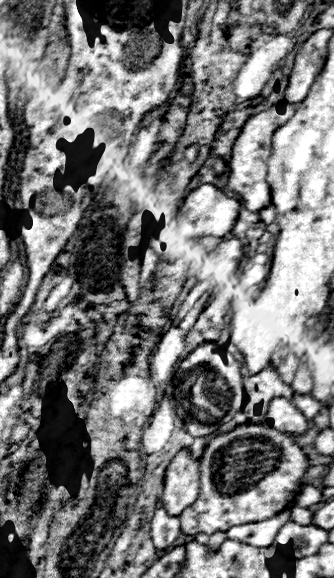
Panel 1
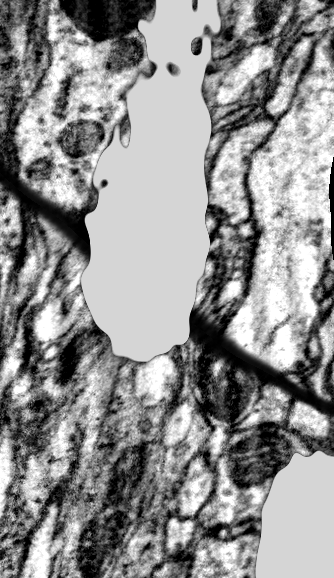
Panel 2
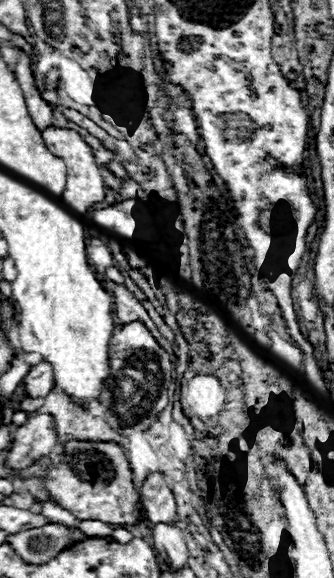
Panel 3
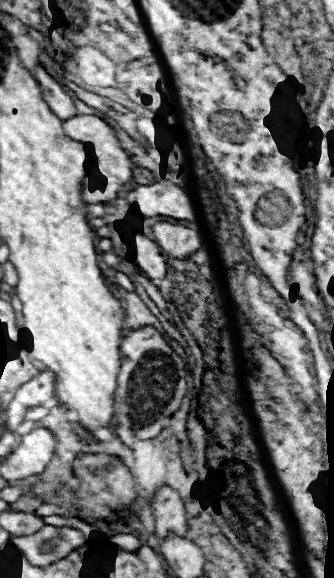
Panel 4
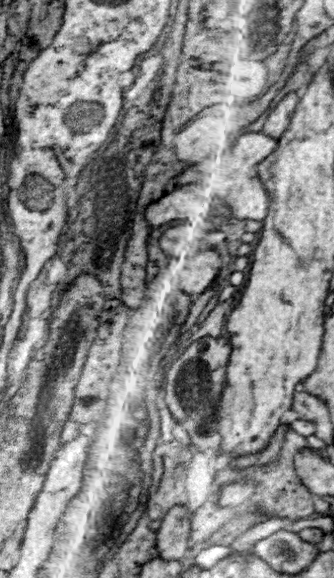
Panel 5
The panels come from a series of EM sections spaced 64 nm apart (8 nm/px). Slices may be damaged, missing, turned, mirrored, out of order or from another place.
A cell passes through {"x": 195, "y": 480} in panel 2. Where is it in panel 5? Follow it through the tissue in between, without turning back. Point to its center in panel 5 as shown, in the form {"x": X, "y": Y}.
{"x": 171, "y": 537}

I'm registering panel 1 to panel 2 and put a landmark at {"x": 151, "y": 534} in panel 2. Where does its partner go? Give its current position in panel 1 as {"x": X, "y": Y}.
{"x": 136, "y": 537}

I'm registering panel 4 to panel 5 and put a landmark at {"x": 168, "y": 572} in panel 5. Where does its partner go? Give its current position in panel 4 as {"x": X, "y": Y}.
{"x": 176, "y": 561}

